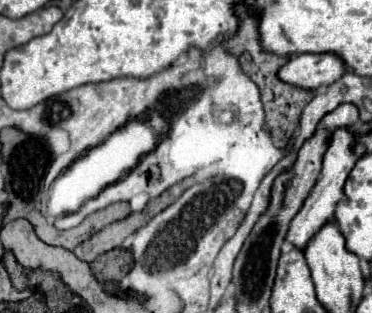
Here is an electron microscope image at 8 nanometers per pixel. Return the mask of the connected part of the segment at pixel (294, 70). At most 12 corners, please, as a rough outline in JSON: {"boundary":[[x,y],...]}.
{"boundary":[[296,54],[278,72],[318,90],[346,72],[338,54]]}

